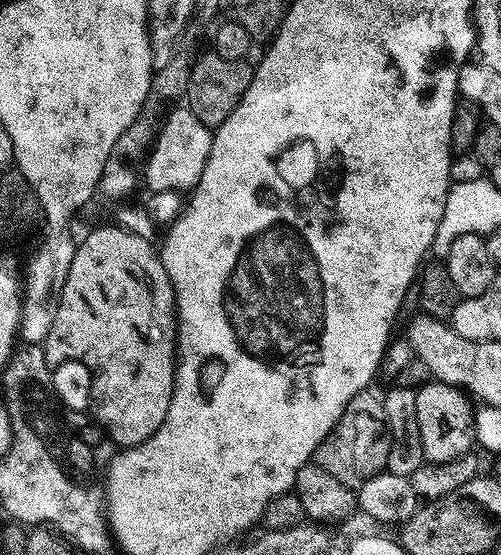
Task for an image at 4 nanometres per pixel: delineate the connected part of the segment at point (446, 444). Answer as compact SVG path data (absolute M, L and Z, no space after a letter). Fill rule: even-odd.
M437 381L426 383L417 388L417 392L412 423L416 428L416 439L421 446L423 456L432 463L448 463L470 453L476 443L476 411L474 407L470 408L471 400L466 392Z

